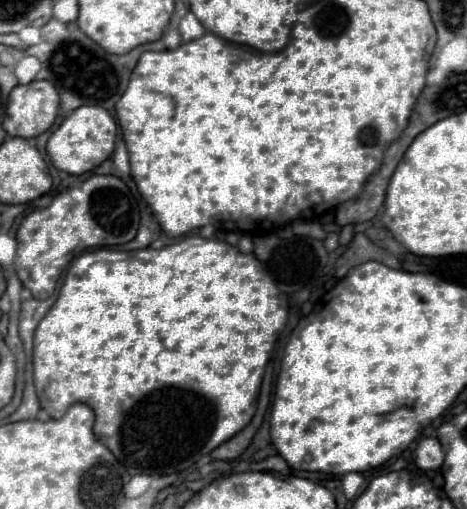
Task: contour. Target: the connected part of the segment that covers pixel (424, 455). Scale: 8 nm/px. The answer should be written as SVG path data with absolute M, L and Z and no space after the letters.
M435 437L421 439L415 449L415 463L421 471L433 471L443 465L445 453L441 449L441 443Z

